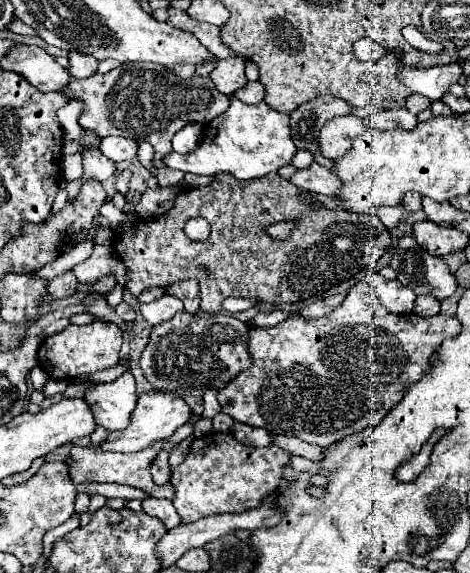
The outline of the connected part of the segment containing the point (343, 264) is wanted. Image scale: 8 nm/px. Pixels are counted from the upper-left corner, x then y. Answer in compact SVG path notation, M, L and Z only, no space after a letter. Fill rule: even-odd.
M273 173L273 175L265 175L265 179L255 179L253 183L233 183L233 179L229 179L229 175L215 175L213 181L207 185L207 187L197 187L197 189L185 189L183 193L177 195L177 203L175 207L157 217L157 219L151 219L147 223L143 223L135 233L117 233L113 239L113 247L117 251L117 255L121 255L121 259L125 259L125 265L129 267L129 291L133 297L139 297L145 289L149 287L169 287L173 283L181 283L183 279L197 279L199 281L199 295L201 295L201 311L207 311L207 313L217 313L221 309L221 301L229 295L235 295L235 297L243 297L243 299L257 299L261 303L269 303L269 305L279 305L279 303L295 303L295 301L301 301L301 299L311 299L311 297L317 297L321 293L325 293L327 289L343 283L343 281L349 281L351 277L355 277L357 273L365 271L367 267L375 265L383 253L387 251L387 247L391 247L391 233L389 229L379 221L377 215L363 215L363 213L351 213L351 211L329 211L327 207L319 207L311 197L307 197L309 191L293 185L289 179L283 179L279 173ZM191 217L203 217L209 221L211 225L211 237L207 237L205 241L191 241L185 233L183 233L183 225L187 223L187 219ZM279 221L293 221L295 227L289 235L289 239L273 239L265 229L273 223L279 223ZM207 267L209 269L209 279L205 279L205 275L201 273L201 269Z

